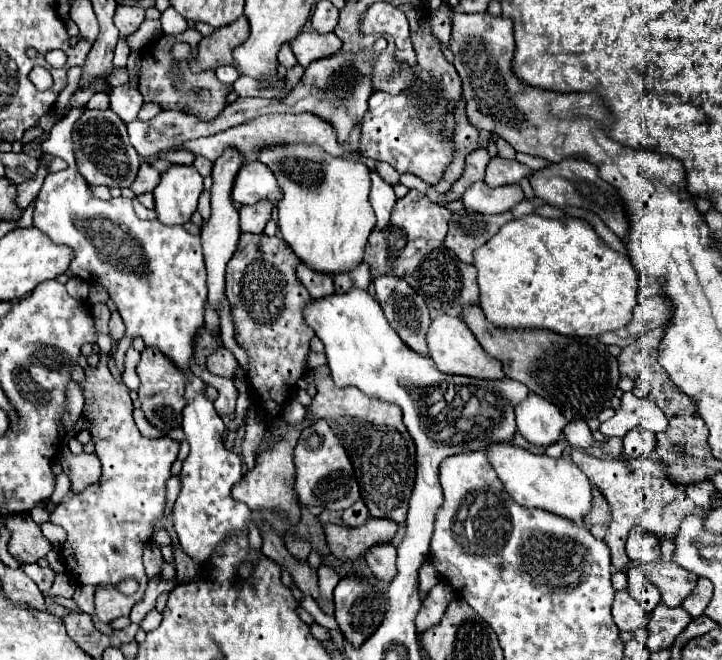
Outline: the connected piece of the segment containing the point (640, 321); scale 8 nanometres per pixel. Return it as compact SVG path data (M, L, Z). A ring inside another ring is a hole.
M663 296L647 298L637 304L637 308L633 312L633 320L627 326L623 326L621 330L615 330L615 332L601 334L599 342L615 344L615 346L623 348L623 346L627 346L627 338L635 340L635 338L639 338L637 334L645 334L645 332L659 328L661 324L667 322L669 316L671 316L671 306L667 304L667 300L663 300Z

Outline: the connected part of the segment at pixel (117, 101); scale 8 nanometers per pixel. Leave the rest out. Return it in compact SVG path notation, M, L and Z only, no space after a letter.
M131 82L113 88L113 94L111 94L111 110L123 122L129 124L129 122L137 120L137 112L139 112L141 106L143 106L143 96L141 96L141 92Z

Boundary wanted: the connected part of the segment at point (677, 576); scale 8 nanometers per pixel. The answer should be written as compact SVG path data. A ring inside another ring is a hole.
M655 560L641 566L645 576L659 588L661 602L667 606L679 606L685 596L695 588L697 574L683 570L679 564L669 560Z

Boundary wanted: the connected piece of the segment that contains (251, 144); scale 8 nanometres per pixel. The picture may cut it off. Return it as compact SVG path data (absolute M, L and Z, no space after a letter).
M267 114L267 116L259 116L251 122L245 122L241 126L229 128L225 132L219 132L215 136L207 136L207 138L197 138L197 140L189 140L183 144L183 148L191 150L195 156L205 156L211 162L215 162L225 146L235 146L245 160L257 160L257 152L263 146L271 146L271 144L317 144L321 146L325 152L335 154L335 156L343 156L347 152L357 152L355 146L359 146L359 136L361 136L361 126L355 126L355 134L351 134L351 146L343 146L337 138L335 138L335 130L331 130L331 126L327 126L327 122L323 122L323 118L315 118L315 114Z

